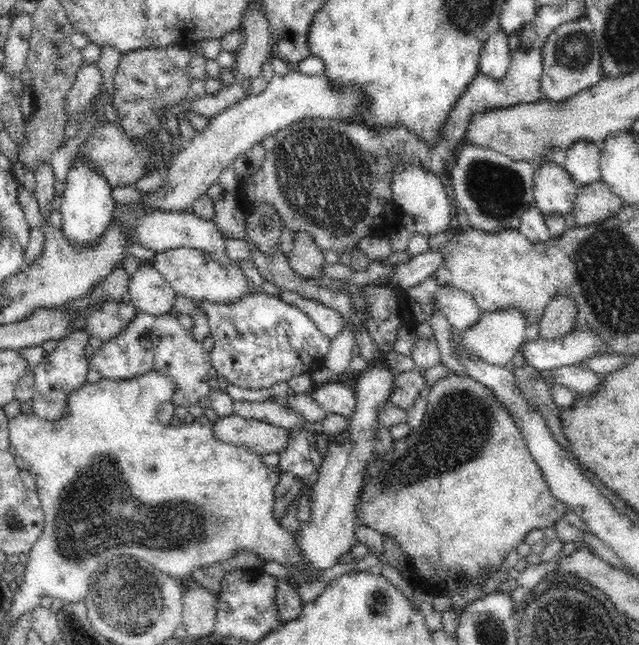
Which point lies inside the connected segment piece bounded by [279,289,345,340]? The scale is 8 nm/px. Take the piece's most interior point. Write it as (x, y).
(327, 320)

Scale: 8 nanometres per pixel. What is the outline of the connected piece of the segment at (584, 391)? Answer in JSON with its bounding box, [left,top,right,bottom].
[538,364,604,395]

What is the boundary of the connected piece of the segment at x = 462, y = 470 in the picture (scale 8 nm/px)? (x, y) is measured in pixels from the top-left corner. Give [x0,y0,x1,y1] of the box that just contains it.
[358,375,567,613]

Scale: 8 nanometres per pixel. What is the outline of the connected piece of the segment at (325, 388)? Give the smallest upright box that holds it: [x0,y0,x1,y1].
[311,382,356,417]

